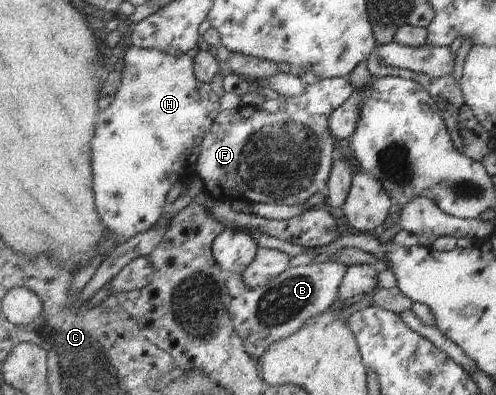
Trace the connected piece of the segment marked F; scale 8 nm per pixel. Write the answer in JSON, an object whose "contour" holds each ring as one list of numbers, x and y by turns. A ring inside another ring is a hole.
{"contour":[[325,78,318,79,314,84,308,85,307,92,300,96,288,99,289,104,283,104,279,107,278,112,271,114,264,110,257,110,255,108,246,108,240,105,232,110,223,110,219,116,215,118,211,131,207,136,204,137,204,143,200,153,200,160,197,162,197,176,203,182,203,189,207,191,213,199,225,200,233,203,235,200,247,200,250,203,262,203,262,204,277,204,277,205,288,205,288,206,302,206,307,203,307,199,311,195,323,192,327,190,332,176,332,167,334,161,337,159,334,153,340,148,340,145,336,137,331,133,329,129,329,120,333,112,336,112,351,96,354,92,353,85,343,78]]}

